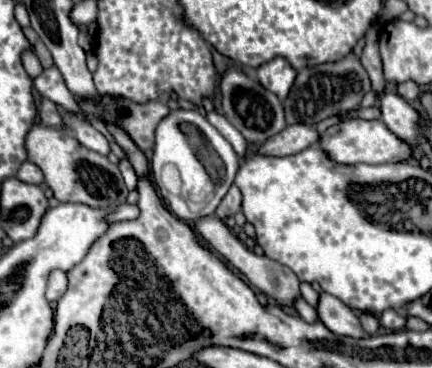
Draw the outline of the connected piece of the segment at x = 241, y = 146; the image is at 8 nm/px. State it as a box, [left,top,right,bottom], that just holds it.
[207,111,247,157]

